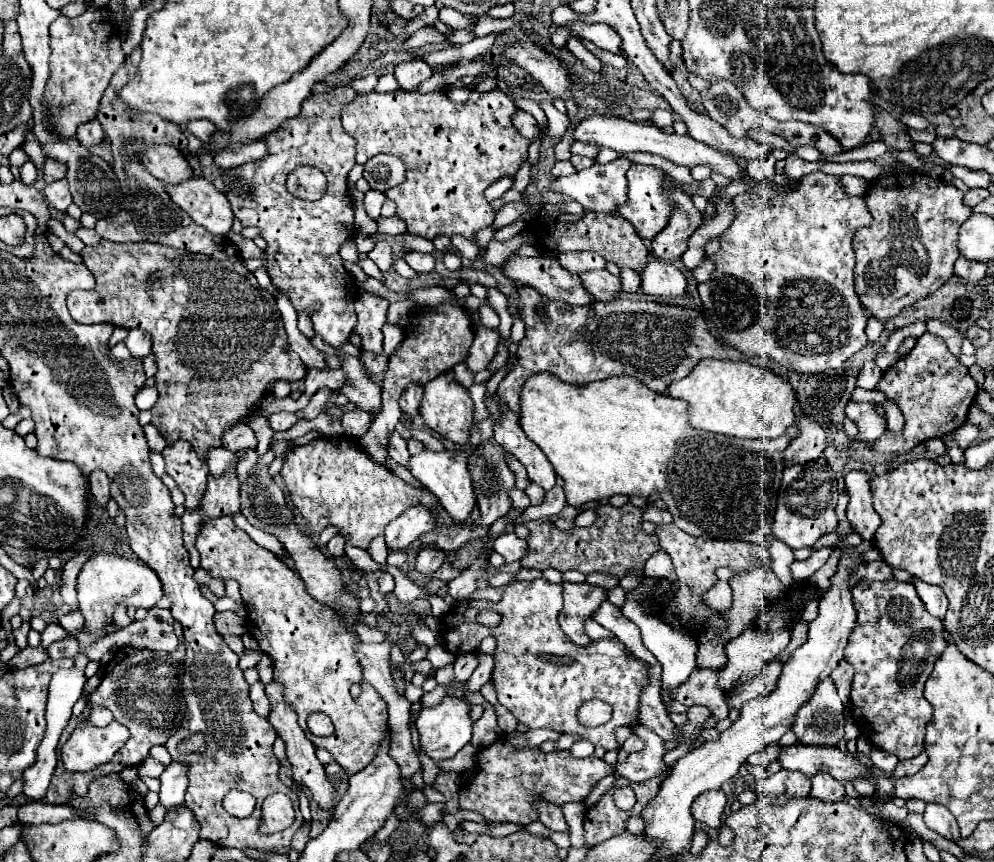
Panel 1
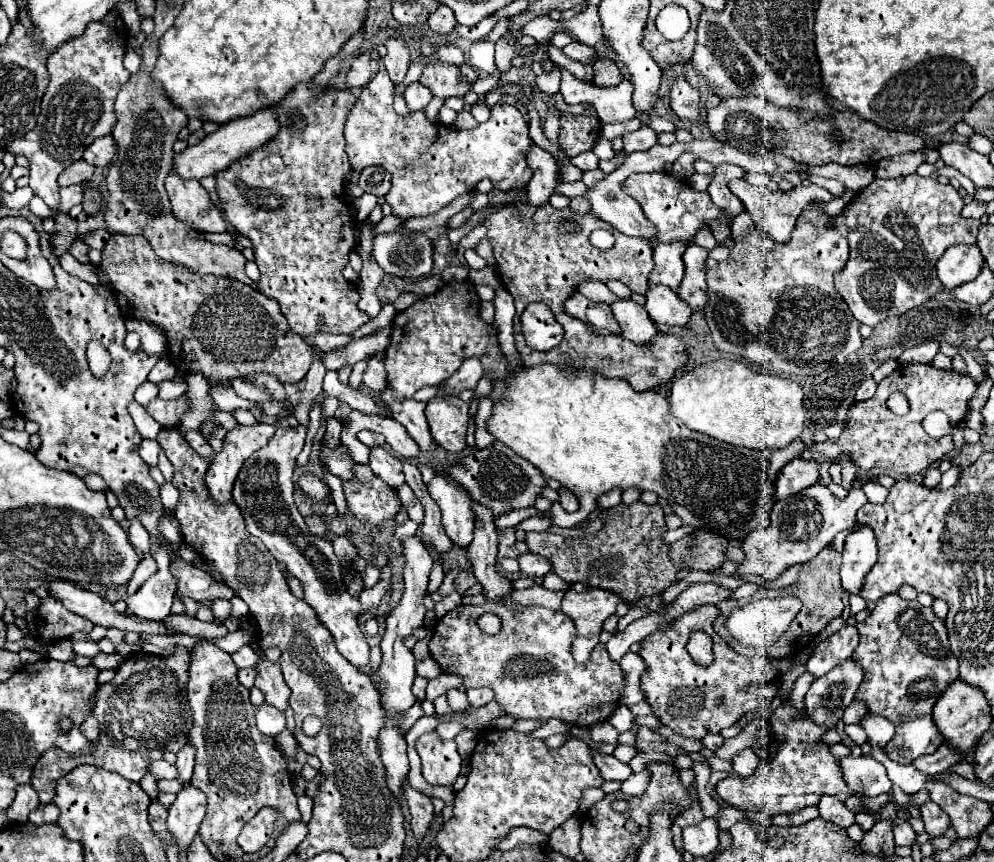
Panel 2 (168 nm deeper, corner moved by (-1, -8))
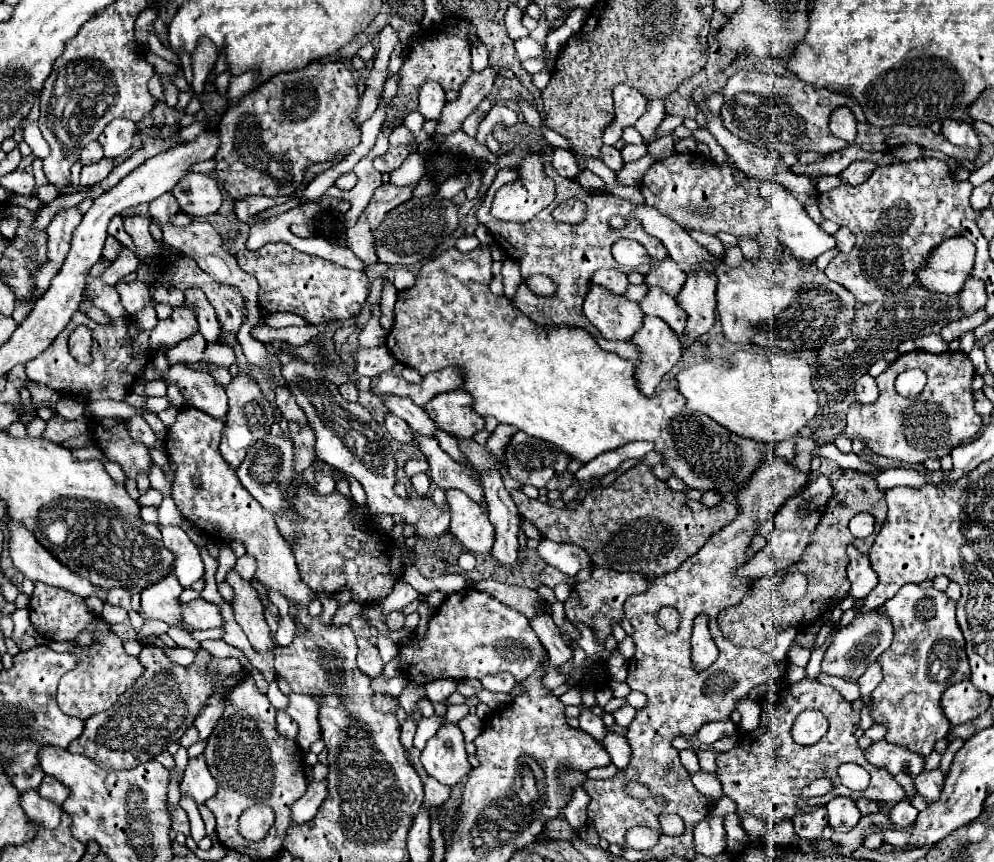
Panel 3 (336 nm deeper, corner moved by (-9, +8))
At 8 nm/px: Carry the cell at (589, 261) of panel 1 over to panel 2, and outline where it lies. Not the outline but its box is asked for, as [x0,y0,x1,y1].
[577,282,619,304]

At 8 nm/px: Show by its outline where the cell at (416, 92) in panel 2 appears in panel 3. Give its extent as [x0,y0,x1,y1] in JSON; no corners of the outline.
[419,80,445,120]

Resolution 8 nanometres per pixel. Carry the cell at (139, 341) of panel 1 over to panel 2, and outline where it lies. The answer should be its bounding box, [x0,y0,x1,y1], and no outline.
[125,320,165,354]

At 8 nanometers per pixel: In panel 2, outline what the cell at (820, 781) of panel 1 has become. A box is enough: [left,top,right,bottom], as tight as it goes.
[819,796,855,830]

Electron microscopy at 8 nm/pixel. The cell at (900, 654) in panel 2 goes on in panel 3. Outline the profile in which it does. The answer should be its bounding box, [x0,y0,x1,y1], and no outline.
[871,584,969,756]

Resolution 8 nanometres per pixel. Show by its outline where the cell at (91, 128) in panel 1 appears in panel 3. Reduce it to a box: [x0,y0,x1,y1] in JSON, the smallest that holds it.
[97,120,135,158]

